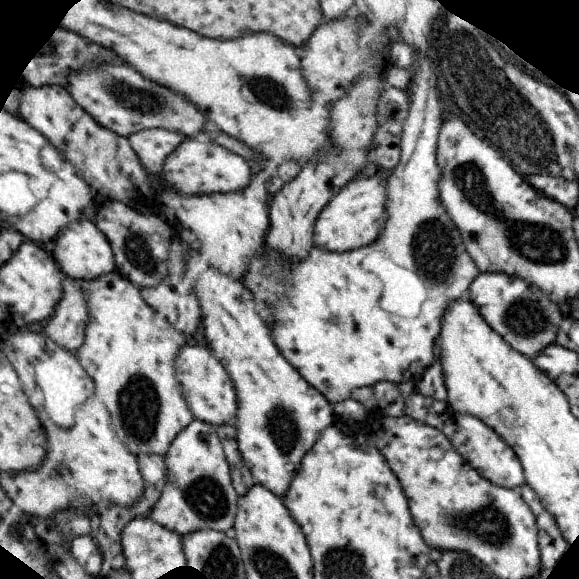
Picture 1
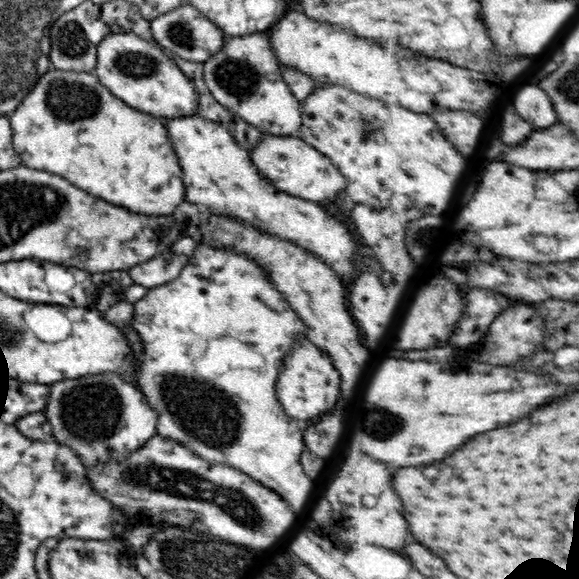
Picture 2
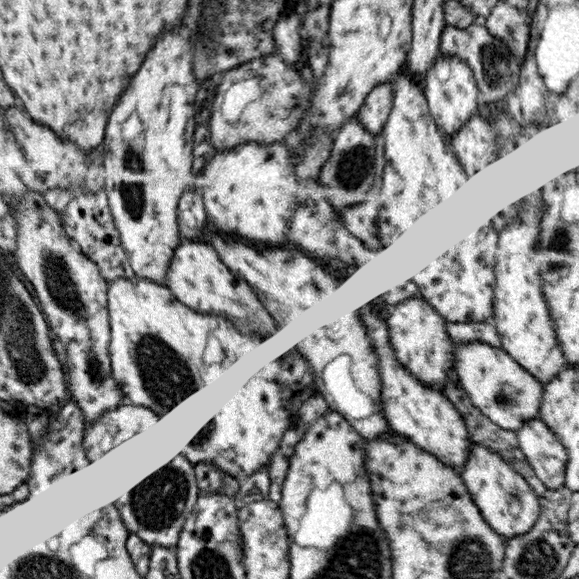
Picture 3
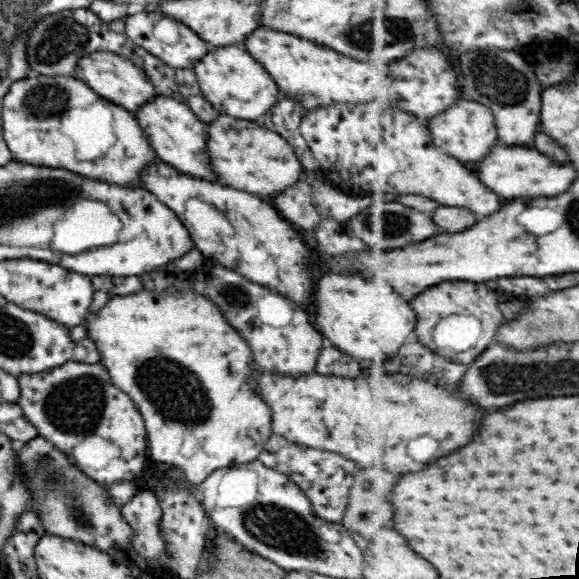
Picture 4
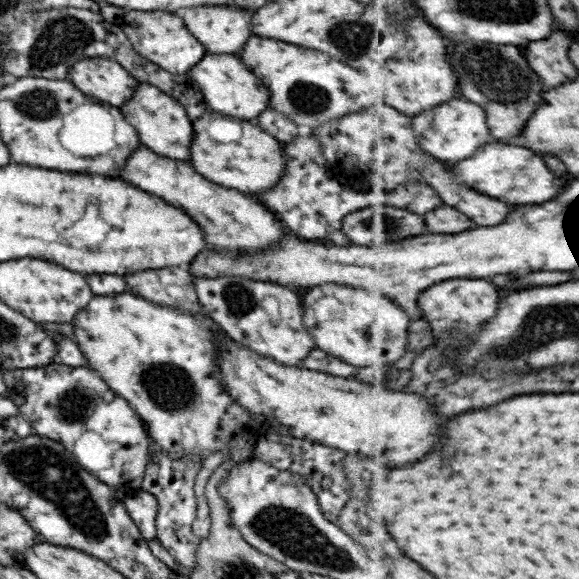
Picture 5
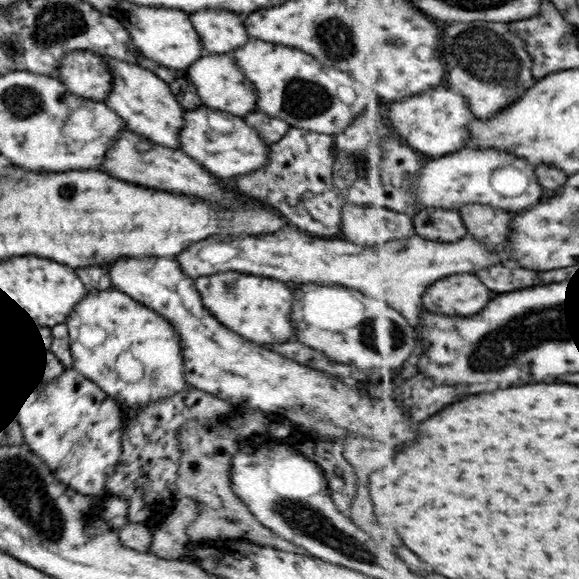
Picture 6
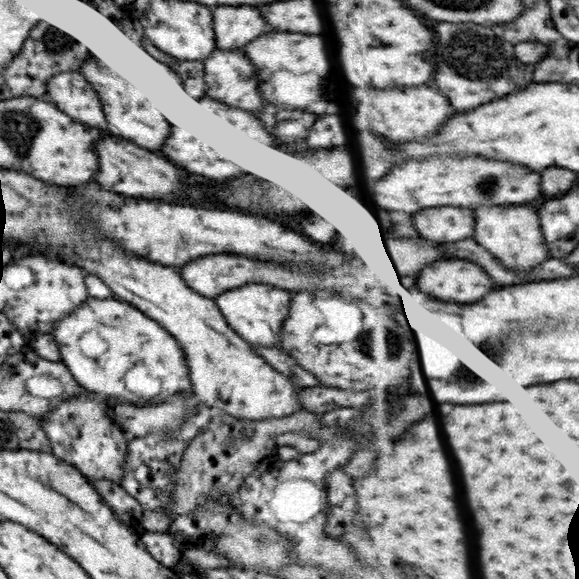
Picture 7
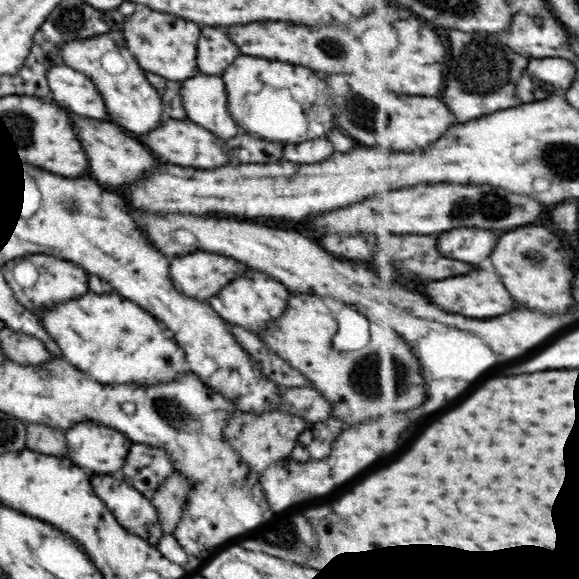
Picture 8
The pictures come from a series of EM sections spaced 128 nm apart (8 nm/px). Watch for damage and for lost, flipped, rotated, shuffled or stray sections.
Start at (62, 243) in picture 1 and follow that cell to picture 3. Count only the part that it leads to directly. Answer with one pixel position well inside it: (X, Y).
(378, 103)

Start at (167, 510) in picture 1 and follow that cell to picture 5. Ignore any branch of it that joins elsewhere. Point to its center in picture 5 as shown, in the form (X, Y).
(228, 87)

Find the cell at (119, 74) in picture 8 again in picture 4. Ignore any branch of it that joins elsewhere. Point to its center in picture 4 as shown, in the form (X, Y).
(178, 139)

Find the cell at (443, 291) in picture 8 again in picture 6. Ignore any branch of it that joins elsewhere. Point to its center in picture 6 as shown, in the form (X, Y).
(464, 297)

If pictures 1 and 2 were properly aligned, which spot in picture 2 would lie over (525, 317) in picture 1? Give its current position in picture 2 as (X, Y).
(93, 414)

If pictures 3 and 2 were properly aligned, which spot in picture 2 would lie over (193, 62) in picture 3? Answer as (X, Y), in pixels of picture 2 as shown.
(471, 377)

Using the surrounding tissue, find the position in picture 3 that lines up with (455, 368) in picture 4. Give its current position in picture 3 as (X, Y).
(206, 98)

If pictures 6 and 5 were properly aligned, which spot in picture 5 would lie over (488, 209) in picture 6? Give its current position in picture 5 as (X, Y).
(496, 207)

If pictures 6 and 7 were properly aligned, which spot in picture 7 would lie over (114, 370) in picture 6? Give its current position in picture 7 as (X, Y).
(121, 382)

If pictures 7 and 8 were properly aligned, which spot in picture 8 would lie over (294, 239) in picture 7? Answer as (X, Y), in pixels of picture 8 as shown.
(291, 239)

